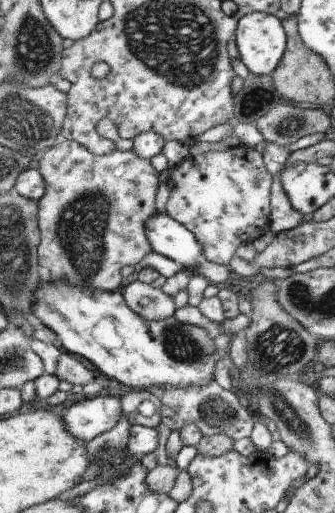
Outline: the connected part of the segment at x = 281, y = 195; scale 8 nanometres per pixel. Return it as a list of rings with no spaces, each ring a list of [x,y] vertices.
[[[275,174],[272,184],[272,204],[270,204],[270,231],[277,234],[297,226],[303,214],[295,210],[289,202],[281,181],[281,174]]]

